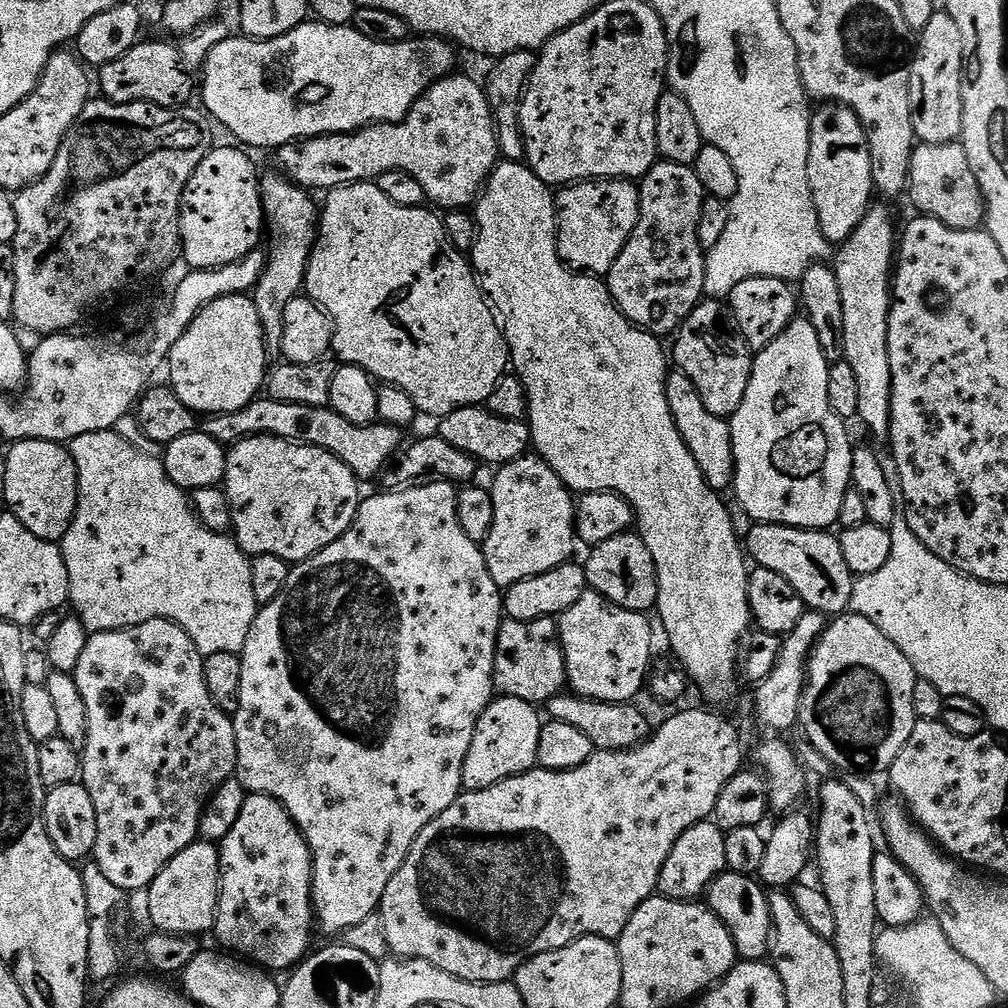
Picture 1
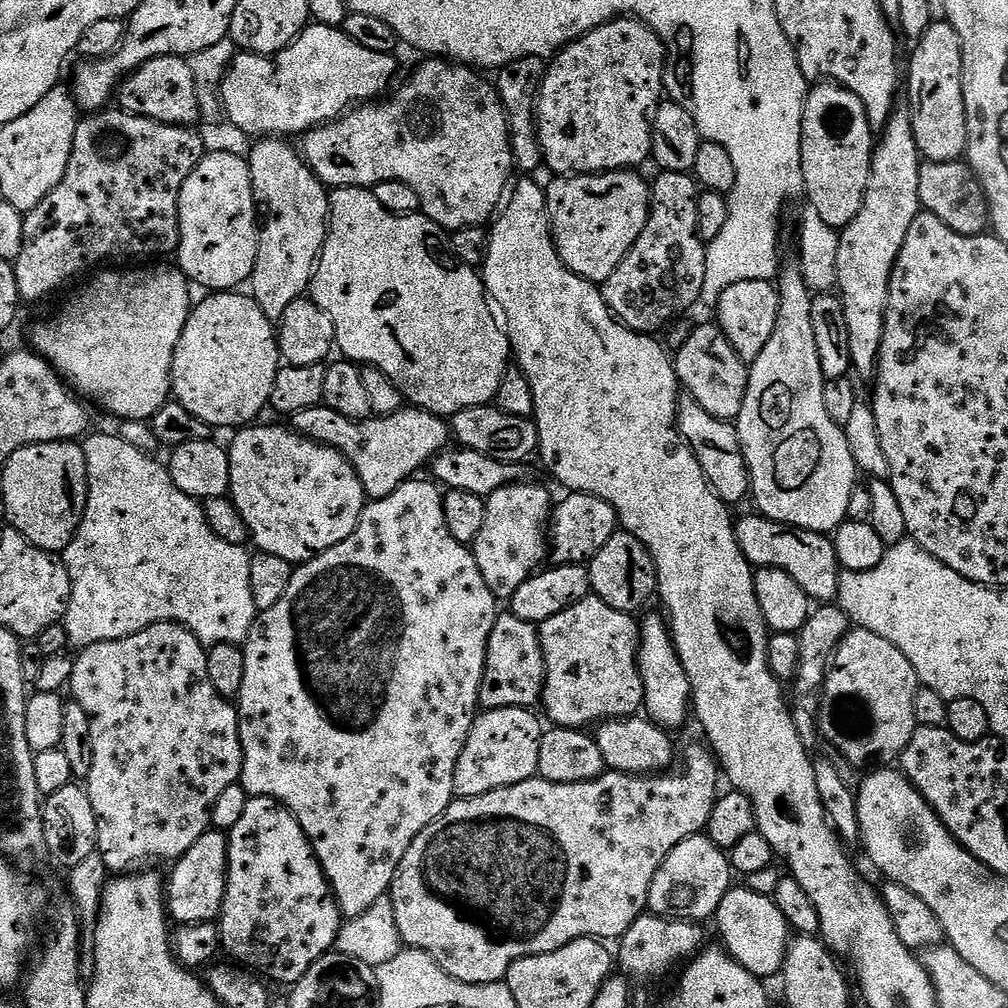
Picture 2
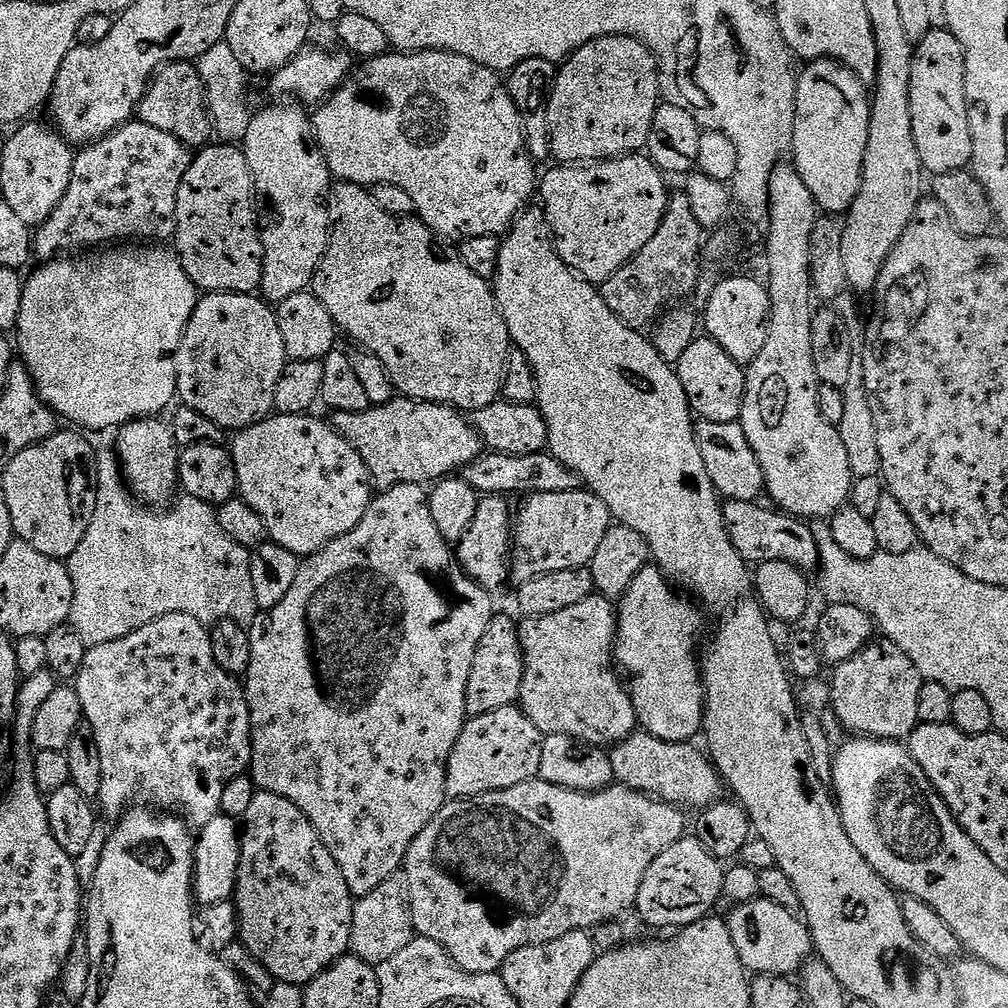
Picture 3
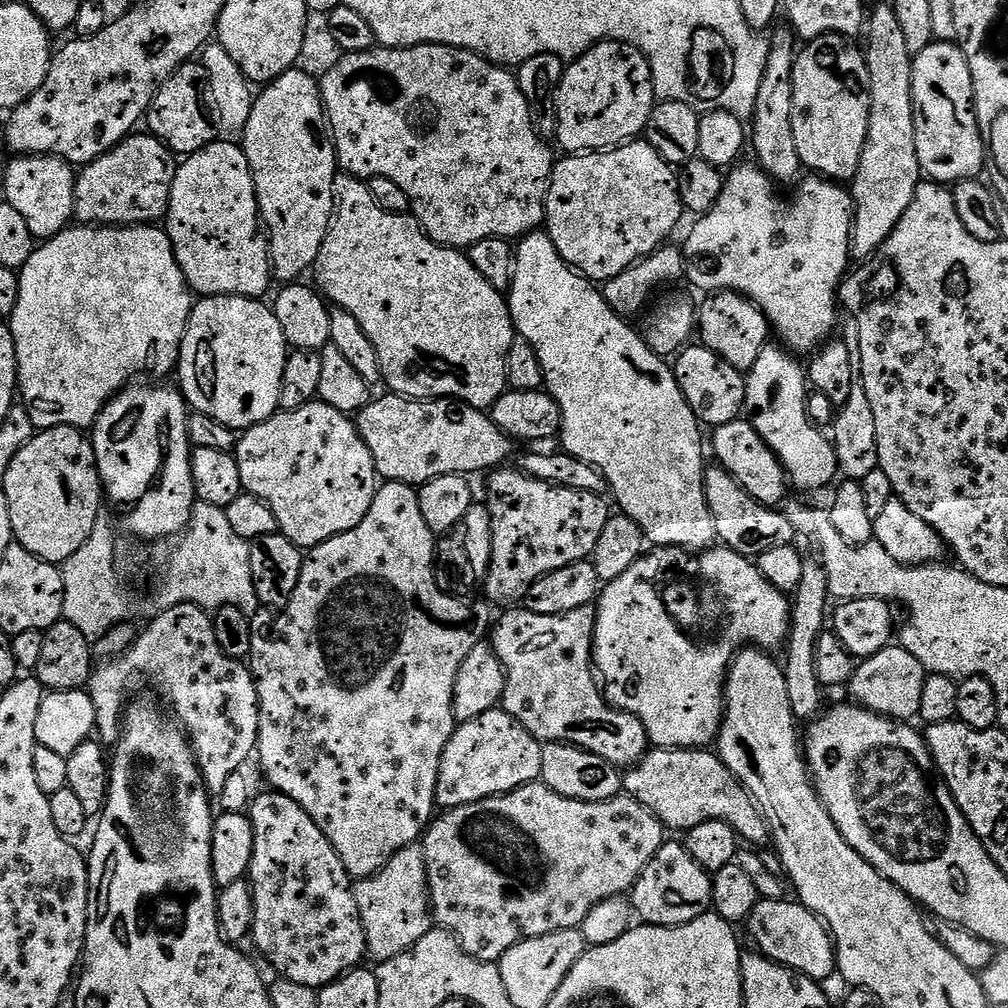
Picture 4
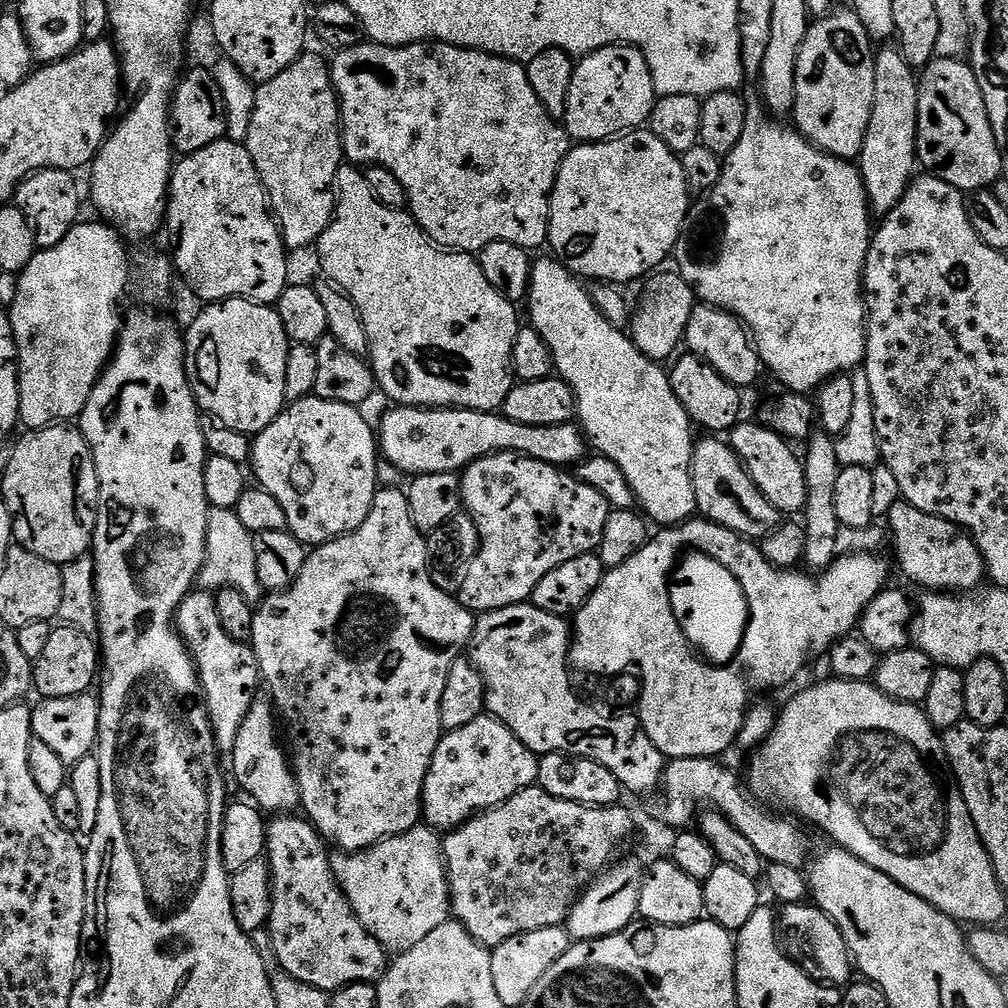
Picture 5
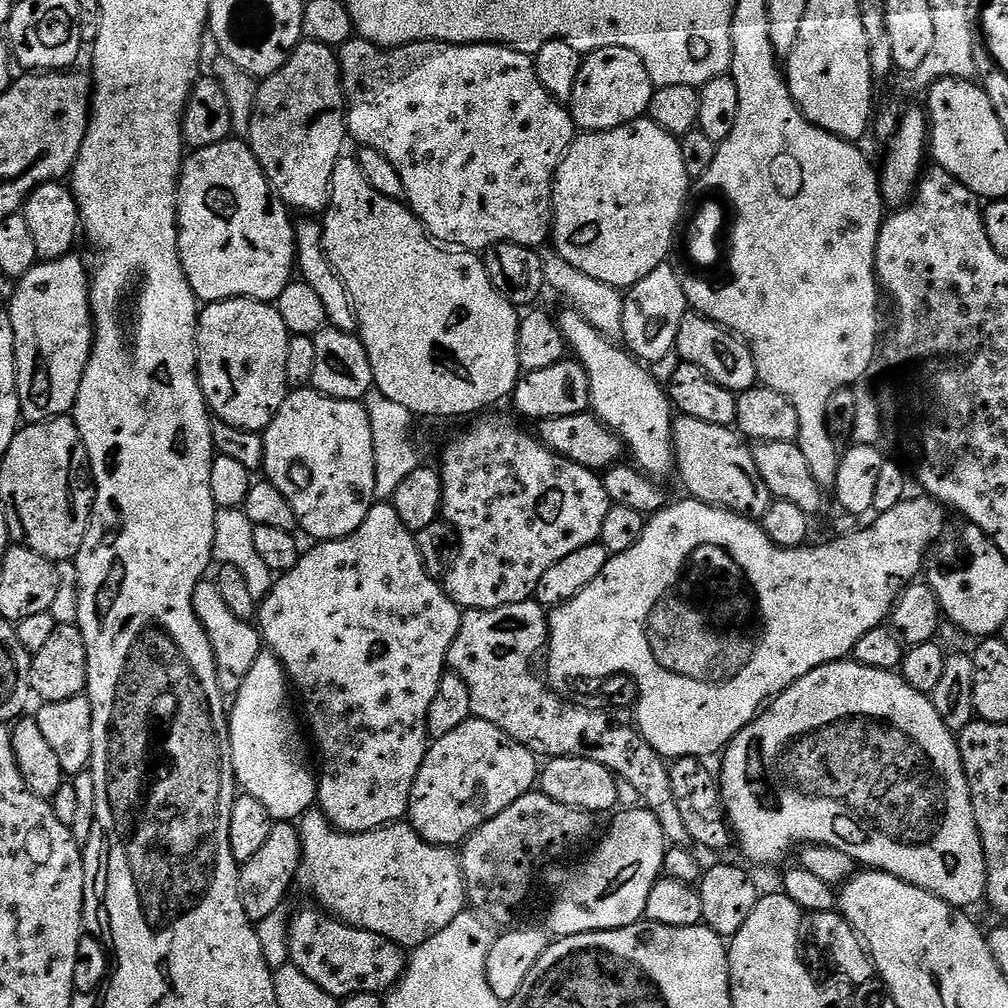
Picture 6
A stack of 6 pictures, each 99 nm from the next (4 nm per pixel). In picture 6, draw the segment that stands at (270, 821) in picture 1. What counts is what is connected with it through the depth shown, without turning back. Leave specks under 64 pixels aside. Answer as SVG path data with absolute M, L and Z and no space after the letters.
M311 906L292 912L288 926L288 958L291 964L314 986L322 986L326 994L343 998L359 992L387 994L404 977L406 952L399 944L382 938L382 934L352 928L329 916L323 908Z

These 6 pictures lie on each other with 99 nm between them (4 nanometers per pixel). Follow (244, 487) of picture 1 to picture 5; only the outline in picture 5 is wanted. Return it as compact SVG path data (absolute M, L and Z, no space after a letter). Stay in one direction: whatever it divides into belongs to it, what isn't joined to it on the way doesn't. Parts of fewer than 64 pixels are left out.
M313 394L305 400L291 401L280 416L274 418L266 430L255 433L252 440L250 472L252 468L256 475L255 483L282 502L288 531L306 546L329 544L340 536L358 530L374 506L378 491L378 436L373 425L371 428L360 412L363 411L357 405L330 402Z

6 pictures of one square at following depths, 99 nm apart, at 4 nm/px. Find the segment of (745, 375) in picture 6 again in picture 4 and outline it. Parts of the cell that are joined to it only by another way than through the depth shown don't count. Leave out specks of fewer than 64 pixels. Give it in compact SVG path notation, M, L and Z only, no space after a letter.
M714 292L698 308L698 340L714 350L718 358L726 358L730 366L747 374L758 362L758 354L770 344L770 325L757 304L736 292Z

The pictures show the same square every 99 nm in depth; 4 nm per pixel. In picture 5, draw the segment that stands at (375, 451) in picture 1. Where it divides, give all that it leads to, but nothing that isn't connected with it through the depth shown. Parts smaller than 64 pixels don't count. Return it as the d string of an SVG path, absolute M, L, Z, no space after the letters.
M389 407L389 412L378 424L378 452L389 460L401 474L409 477L422 474L442 474L443 472L459 473L461 470L495 452L517 452L526 458L546 462L555 468L571 469L589 455L590 445L579 425L555 424L554 426L525 426L523 422L514 422L499 411L479 412L469 408L406 408Z

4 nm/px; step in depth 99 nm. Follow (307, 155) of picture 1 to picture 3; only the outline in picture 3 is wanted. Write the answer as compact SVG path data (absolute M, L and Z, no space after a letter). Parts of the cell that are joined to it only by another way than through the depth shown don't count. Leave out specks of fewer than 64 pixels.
M389 50L378 58L363 61L341 82L339 88L315 109L312 125L316 131L316 141L320 144L328 168L337 181L361 186L390 182L390 186L398 186L406 190L406 194L410 194L410 198L414 201L416 216L419 220L437 237L445 241L459 242L466 238L479 238L482 234L503 237L516 217L533 203L538 192L538 172L536 176L538 164L532 159L528 149L528 143L524 137L524 124L520 121L520 111L510 98L507 83L502 79L501 73L490 70L470 58L462 58L462 54L442 50L429 52Z

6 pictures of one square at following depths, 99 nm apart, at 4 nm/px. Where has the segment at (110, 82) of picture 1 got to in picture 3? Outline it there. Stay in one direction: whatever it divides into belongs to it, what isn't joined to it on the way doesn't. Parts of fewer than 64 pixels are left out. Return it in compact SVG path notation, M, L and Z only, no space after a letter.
M173 62L164 65L152 77L146 94L140 99L138 119L146 126L154 126L154 130L174 134L178 142L182 142L190 149L199 150L205 147L213 139L214 133L212 120L208 116L202 78L198 74L195 63Z

